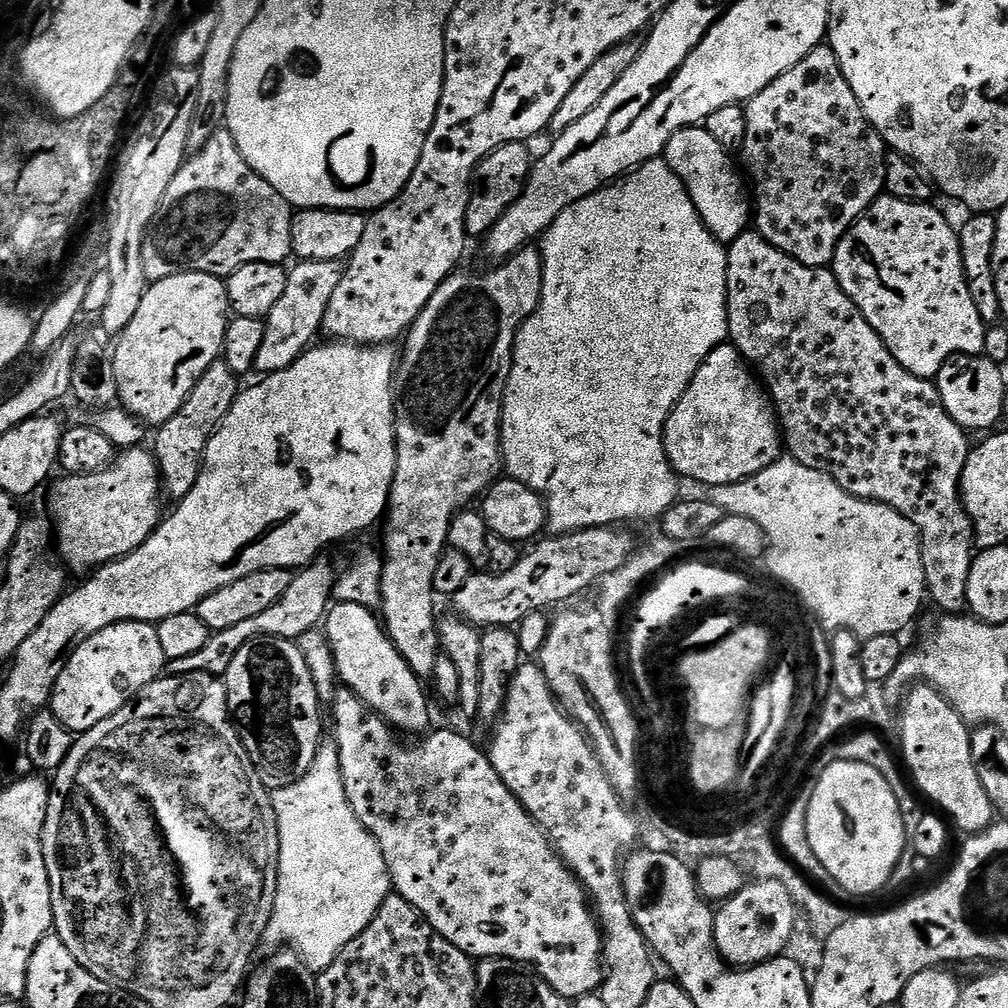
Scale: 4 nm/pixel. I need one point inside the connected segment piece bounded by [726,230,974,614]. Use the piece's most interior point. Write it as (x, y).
(845, 407)

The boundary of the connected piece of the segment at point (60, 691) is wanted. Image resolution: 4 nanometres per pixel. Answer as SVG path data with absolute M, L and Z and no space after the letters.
M124 620L121 624L106 626L106 630L98 630L98 634L85 636L72 649L71 656L64 663L62 674L58 674L58 682L52 691L50 710L69 732L88 732L94 726L98 726L98 722L110 718L110 714L122 710L122 706L126 706L129 700L150 682L159 680L165 668L166 661L158 643L155 624L143 624L141 620Z

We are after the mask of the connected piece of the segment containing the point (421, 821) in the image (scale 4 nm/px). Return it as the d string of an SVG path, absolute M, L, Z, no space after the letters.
M337 687L331 701L332 707L332 732L338 762L342 770L342 782L346 790L346 798L365 830L374 837L382 850L382 858L386 858L388 873L392 879L392 887L395 895L401 896L414 910L418 910L458 950L462 950L467 956L477 961L498 958L499 960L510 960L513 965L529 964L531 971L543 983L550 985L555 992L565 998L579 998L595 993L599 989L602 979L602 929L596 922L590 901L583 886L576 875L564 865L563 860L556 855L544 831L532 821L532 815L510 794L510 790L502 778L498 778L498 772L494 770L492 761L488 759L488 753L483 747L475 748L460 732L435 732L429 731L421 735L413 744L407 744L398 735L397 729L386 723L377 716L371 708L366 707L363 702L353 694L350 688Z

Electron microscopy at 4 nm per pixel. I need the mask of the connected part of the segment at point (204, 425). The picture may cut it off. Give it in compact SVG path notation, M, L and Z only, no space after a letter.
M223 358L216 360L206 370L206 374L198 378L194 390L190 390L186 402L174 414L174 418L170 418L164 425L155 429L156 467L160 469L163 491L167 499L169 496L172 502L179 502L182 498L186 498L186 494L190 494L190 490L194 490L194 482L198 482L198 474L204 467L206 446L210 442L212 433L216 431L222 418L226 418L230 406L236 400L238 391L236 384L238 378L232 373L230 366L226 366Z

